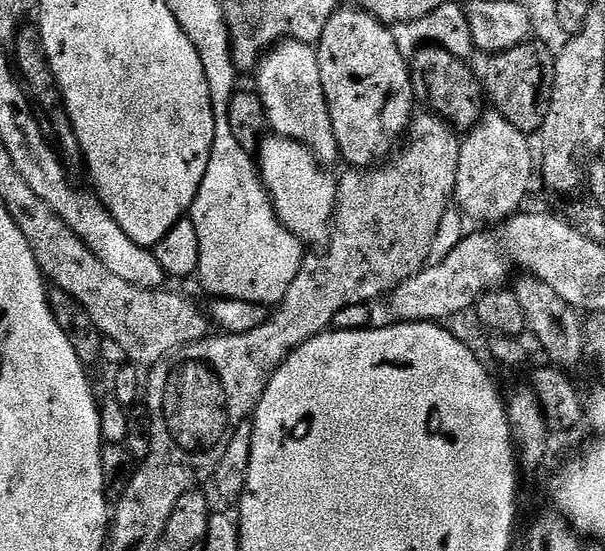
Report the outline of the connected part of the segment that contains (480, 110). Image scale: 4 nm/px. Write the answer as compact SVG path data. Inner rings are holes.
M427 44L413 55L412 66L415 71L426 74L426 94L430 97L429 109L440 118L445 118L455 130L469 132L482 121L484 113L484 86L474 75L471 63L458 58L443 46ZM418 69L418 70L417 70Z

